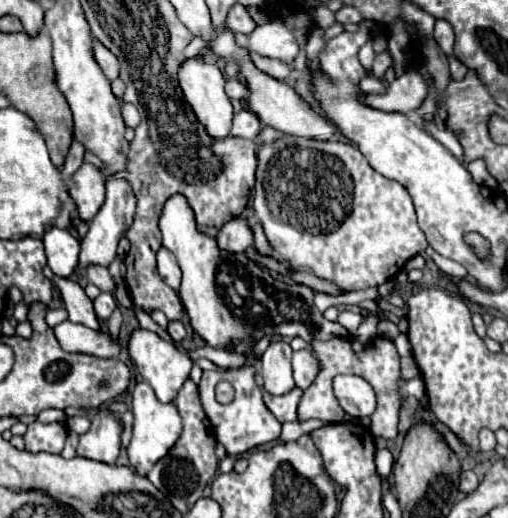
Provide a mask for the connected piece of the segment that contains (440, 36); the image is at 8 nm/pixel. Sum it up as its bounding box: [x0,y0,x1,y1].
[433,19,455,55]

